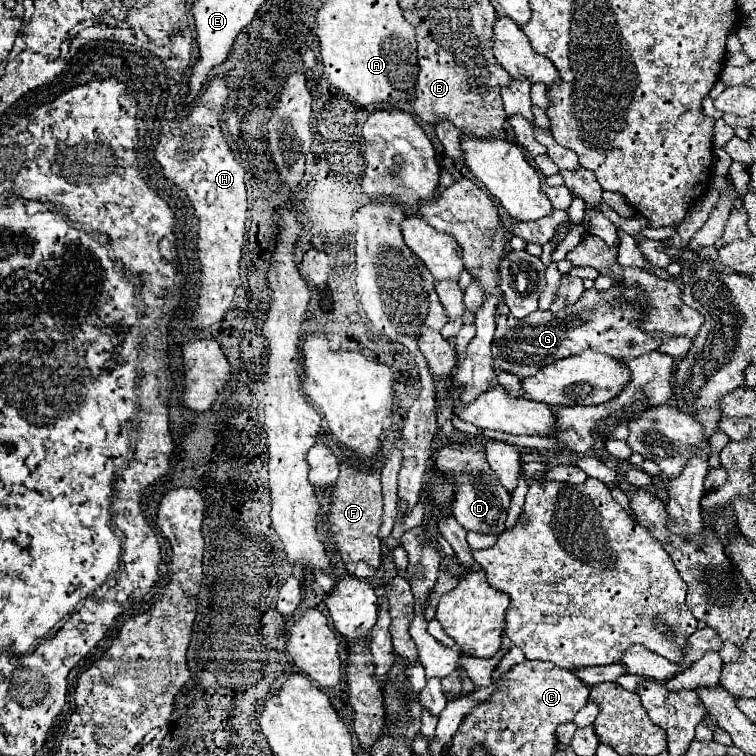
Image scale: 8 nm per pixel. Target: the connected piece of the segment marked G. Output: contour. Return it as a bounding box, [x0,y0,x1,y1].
[494,283,662,379]

